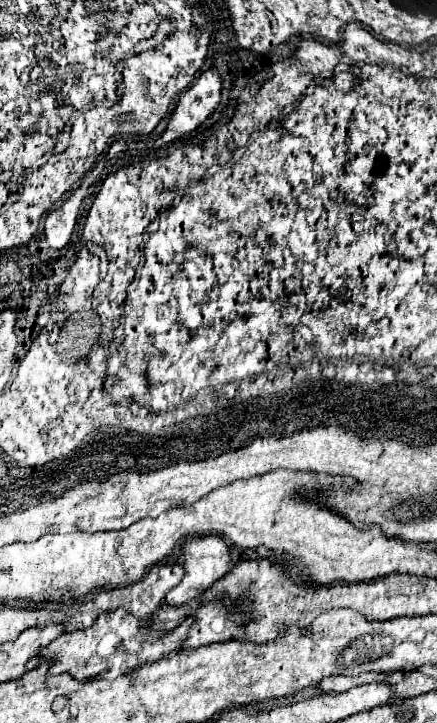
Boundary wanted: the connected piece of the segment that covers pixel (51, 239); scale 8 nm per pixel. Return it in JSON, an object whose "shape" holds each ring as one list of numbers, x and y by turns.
{"shape":[[80,185,79,189,72,192,69,200,61,208,57,208,55,212,51,212,45,218,45,240,49,242,49,246,53,250,61,250,61,248,69,246,79,208,87,195,85,190,89,190,89,188,81,188]]}

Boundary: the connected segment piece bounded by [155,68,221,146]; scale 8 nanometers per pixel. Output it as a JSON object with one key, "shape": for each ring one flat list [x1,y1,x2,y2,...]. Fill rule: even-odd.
{"shape":[[215,68,201,74,193,88,189,88,177,104,161,138,155,140,157,146,169,144,171,140,183,138,197,130,221,104,221,76]]}

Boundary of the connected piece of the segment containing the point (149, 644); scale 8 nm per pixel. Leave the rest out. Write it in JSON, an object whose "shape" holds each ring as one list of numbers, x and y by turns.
{"shape":[[117,608,113,612,99,614,95,624,85,628,85,630,77,630,77,632,71,632,71,634,61,634,45,650,41,650,41,654,51,660,49,674,67,672,75,680,83,680,83,682,87,682,89,678,97,678,99,675,105,679,113,680,129,672,137,664,157,662,161,656,167,656,169,652,181,648,191,622,193,620,189,618,177,630,159,638,159,636,151,634,151,628,147,624,143,624,135,616,127,614,123,608]]}

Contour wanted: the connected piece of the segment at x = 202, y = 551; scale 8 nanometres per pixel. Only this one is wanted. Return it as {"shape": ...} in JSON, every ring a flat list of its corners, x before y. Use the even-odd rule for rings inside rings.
{"shape":[[201,536,201,538,187,538,181,546,181,556,183,556,183,568,185,568,185,578,166,595,166,603,170,606,180,606,181,596,197,598,201,596,213,582,217,582,221,576,225,576,231,568,231,556,227,544,221,540,221,536]]}

